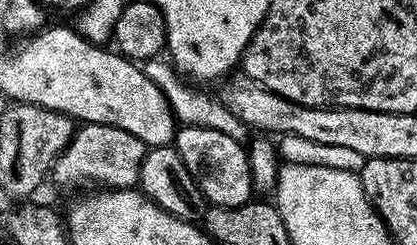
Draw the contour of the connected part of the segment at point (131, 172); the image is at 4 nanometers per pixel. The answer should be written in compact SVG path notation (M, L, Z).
M86 123L77 126L72 140L56 159L50 172L51 182L60 187L84 187L80 189L132 189L140 179L140 166L146 148L134 133L118 129L114 125Z

